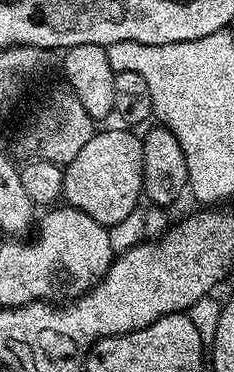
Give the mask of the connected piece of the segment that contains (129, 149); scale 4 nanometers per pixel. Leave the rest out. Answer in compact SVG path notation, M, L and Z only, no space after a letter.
M124 126L98 130L82 146L78 158L63 165L64 194L63 203L69 208L81 208L94 222L111 226L122 222L126 214L137 211L144 191L142 178L142 146L143 139L135 136L135 131Z

